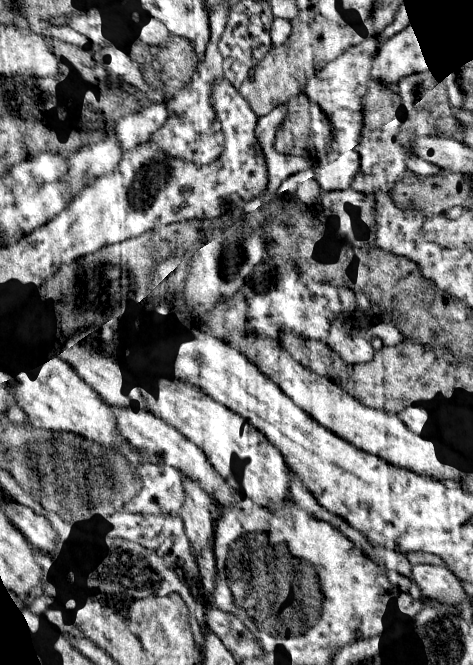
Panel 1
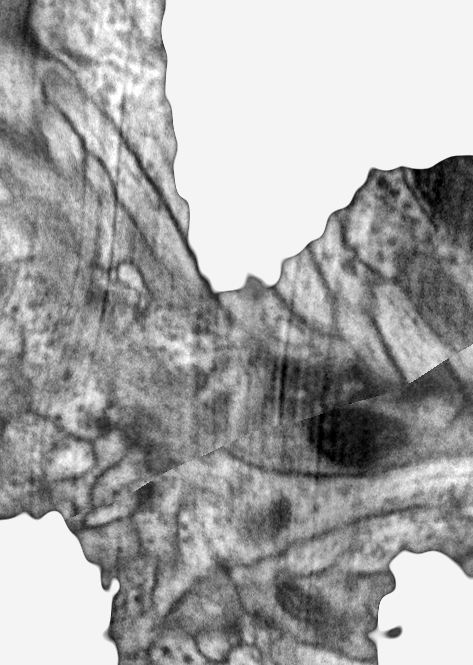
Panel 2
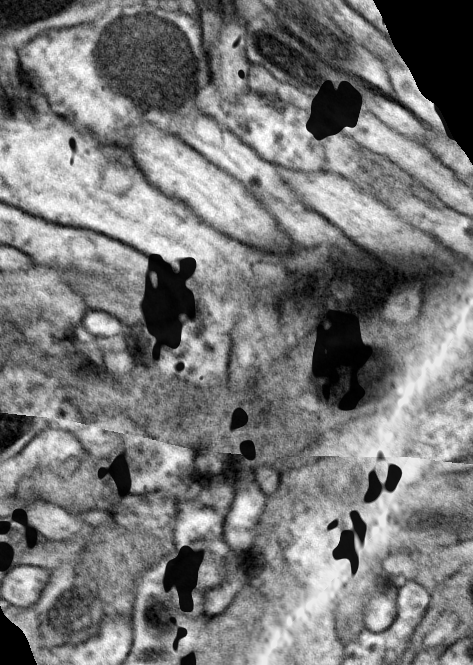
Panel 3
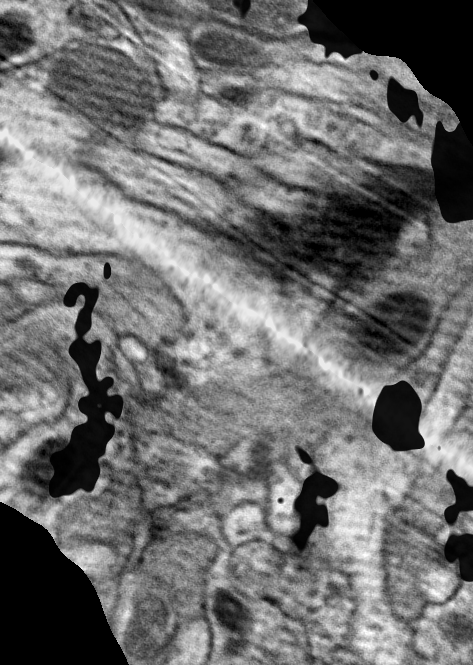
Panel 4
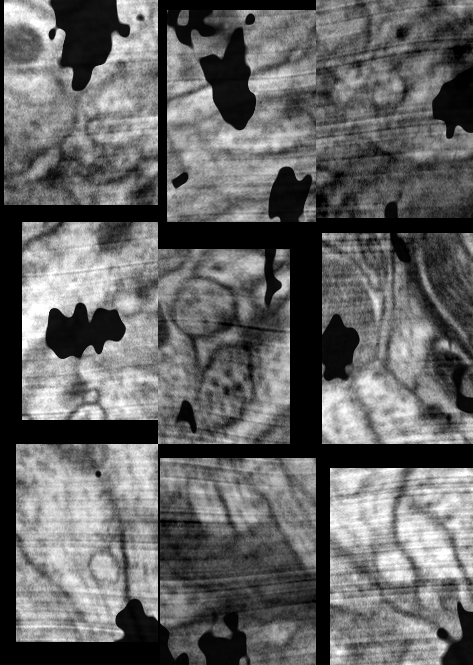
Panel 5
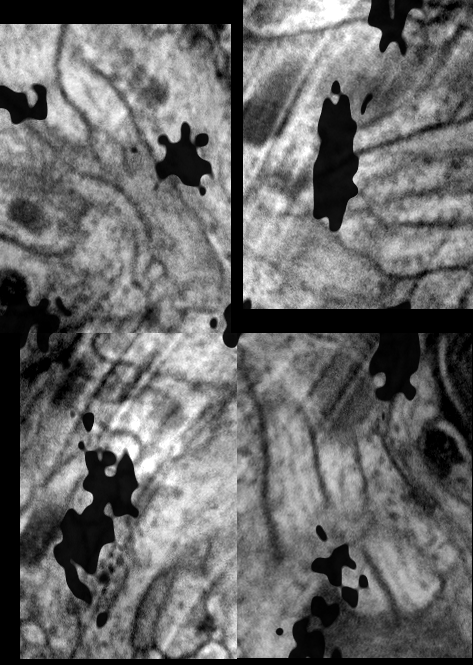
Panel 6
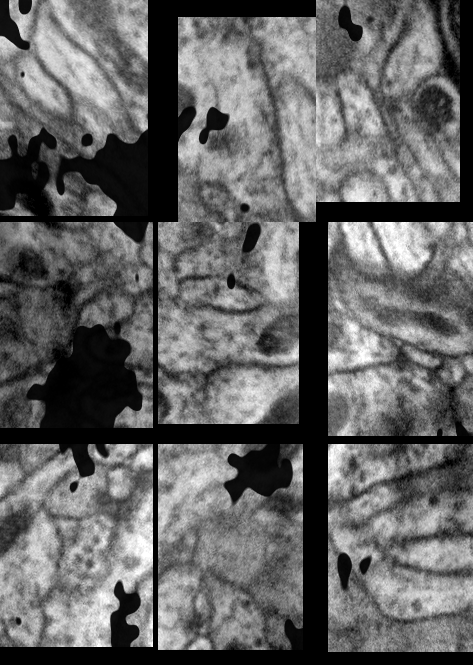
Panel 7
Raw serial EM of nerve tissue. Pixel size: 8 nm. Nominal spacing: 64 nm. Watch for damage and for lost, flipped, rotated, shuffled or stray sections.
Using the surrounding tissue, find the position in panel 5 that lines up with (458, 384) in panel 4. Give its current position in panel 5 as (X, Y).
(206, 105)

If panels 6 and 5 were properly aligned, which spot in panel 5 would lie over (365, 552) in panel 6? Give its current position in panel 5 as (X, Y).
(209, 466)

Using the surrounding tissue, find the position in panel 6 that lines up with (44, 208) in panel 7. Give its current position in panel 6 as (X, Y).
(39, 225)

